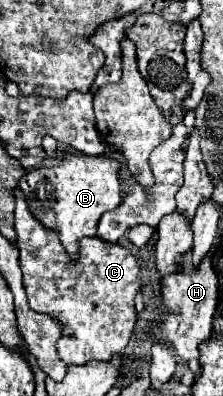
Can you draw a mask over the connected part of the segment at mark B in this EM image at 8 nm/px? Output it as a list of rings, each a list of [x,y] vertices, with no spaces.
[[[66,154],[64,160],[56,158],[46,168],[24,174],[18,186],[32,216],[44,228],[56,232],[64,250],[72,256],[72,260],[76,260],[80,240],[86,236],[96,236],[100,216],[108,210],[114,210],[122,200],[118,170],[120,164],[116,160],[108,160],[106,156]]]

